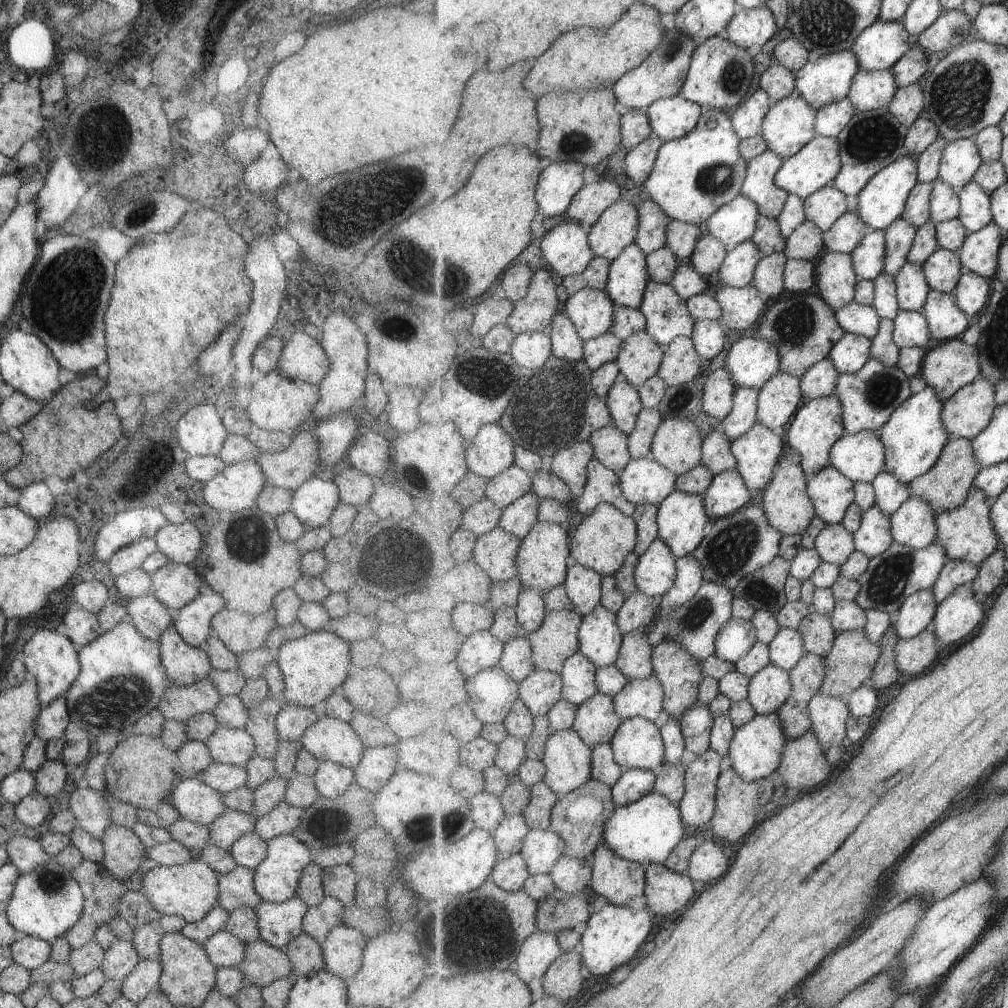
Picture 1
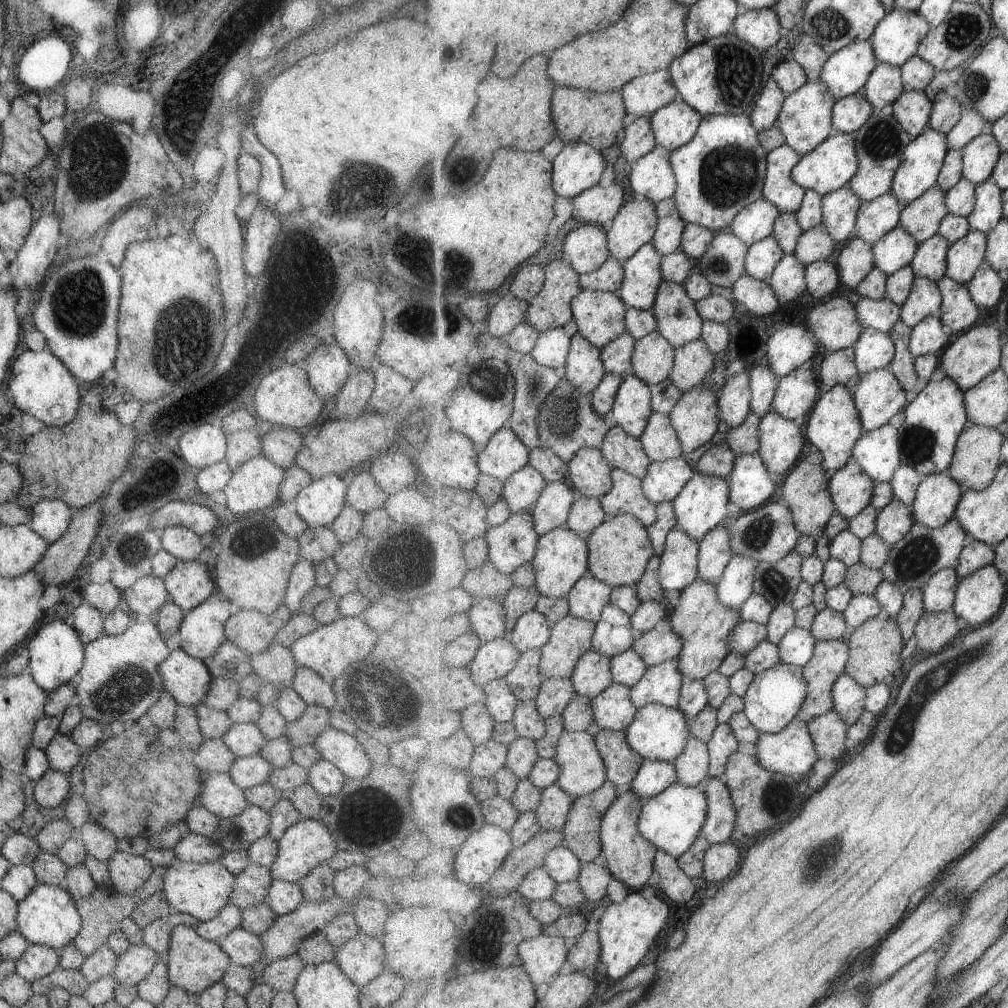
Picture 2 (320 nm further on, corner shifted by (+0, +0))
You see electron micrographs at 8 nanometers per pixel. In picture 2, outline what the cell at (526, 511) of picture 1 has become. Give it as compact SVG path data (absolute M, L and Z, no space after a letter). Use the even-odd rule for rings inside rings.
M557 481L545 486L537 505L530 512L533 516L535 531L540 537L555 528L566 525L577 496L577 491L569 481Z

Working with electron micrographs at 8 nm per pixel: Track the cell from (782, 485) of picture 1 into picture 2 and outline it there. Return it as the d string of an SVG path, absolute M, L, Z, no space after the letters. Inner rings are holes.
M821 452L807 454L803 458L803 462L799 462L799 466L795 466L791 470L782 487L782 501L790 507L797 530L801 535L809 535L815 539L825 532L833 514L837 513L830 492L830 475L827 474L822 463Z

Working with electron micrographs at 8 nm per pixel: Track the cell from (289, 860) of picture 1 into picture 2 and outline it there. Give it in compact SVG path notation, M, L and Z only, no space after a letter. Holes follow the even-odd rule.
M302 819L292 824L277 840L277 850L274 863L268 866L272 880L280 880L290 883L297 882L302 876L305 876L311 869L317 865L327 862L337 850L336 844L329 834L327 827L319 819Z

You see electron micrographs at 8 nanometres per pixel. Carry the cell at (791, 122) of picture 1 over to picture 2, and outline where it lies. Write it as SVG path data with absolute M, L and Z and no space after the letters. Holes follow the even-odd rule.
M823 80L809 81L798 91L788 95L777 122L785 135L786 144L798 150L802 155L809 154L822 145L834 134L834 106L837 101L830 86Z

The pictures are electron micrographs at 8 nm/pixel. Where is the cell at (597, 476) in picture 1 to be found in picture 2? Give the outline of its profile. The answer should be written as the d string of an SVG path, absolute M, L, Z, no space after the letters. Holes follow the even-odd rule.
M622 469L611 472L613 490L601 499L603 510L609 518L619 514L633 514L645 527L655 524L658 510L645 498L642 480Z

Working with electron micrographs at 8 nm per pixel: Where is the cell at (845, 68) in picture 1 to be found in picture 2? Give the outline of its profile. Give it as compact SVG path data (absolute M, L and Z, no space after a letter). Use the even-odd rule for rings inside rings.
M870 40L853 41L827 59L821 80L825 81L837 100L865 88L871 73L880 65Z

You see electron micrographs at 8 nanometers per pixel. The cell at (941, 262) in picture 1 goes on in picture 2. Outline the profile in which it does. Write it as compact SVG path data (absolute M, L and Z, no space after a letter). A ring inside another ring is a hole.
M972 229L967 236L950 246L947 276L964 285L971 282L987 261L987 249L988 233Z

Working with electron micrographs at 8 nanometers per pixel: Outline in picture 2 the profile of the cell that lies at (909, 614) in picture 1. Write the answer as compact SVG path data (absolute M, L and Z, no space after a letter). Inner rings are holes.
M955 568L935 574L922 588L925 612L953 611L960 582L960 574Z

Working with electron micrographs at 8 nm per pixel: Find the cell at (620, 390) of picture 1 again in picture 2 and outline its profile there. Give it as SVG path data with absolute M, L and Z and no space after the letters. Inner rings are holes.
M629 374L619 388L610 419L629 435L640 438L654 414L651 400L650 385L639 376Z

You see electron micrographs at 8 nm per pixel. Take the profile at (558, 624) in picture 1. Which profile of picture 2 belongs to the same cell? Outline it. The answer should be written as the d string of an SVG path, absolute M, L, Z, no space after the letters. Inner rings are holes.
M569 614L551 628L550 642L540 649L540 672L545 679L571 679L579 658L592 651L596 624Z

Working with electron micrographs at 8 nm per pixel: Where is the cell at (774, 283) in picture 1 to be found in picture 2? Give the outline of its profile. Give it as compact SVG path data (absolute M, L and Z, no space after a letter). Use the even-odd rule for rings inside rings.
M787 253L776 266L769 283L781 302L793 302L808 290L806 265L794 253Z

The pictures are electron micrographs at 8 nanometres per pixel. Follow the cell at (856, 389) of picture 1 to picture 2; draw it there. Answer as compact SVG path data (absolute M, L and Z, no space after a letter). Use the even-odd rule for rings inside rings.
M885 368L873 370L862 376L859 382L859 389L854 393L855 406L859 410L859 416L862 418L862 426L865 431L873 431L883 426L889 425L891 418L905 410L909 405L907 394L903 386L895 377L893 371Z

